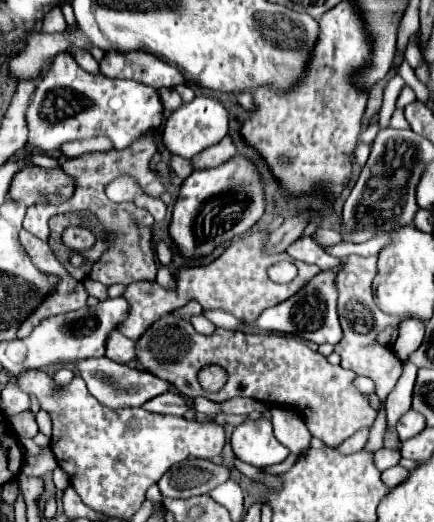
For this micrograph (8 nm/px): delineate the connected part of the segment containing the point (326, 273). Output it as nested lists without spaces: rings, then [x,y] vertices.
[[[336,266],[332,270],[322,270],[316,274],[300,292],[290,296],[288,300],[266,308],[254,322],[244,322],[236,318],[234,314],[226,310],[206,310],[204,316],[218,328],[226,330],[252,330],[252,332],[278,332],[278,334],[294,334],[304,340],[316,342],[316,344],[338,344],[340,342],[340,322],[338,322],[338,312],[336,312],[336,300],[338,300],[338,290],[336,290],[336,276],[342,270],[342,266]]]

